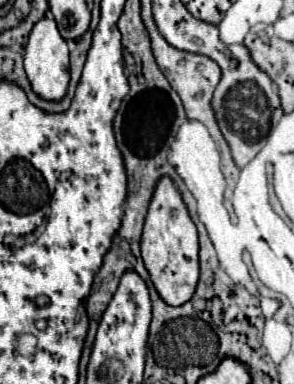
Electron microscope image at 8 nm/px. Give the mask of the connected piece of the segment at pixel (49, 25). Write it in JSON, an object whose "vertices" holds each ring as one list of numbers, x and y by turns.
{"vertices":[[40,19,32,33,30,39,24,47,24,69,28,75,28,81,34,89,34,93,44,99,44,101,60,101,66,95,68,81,70,81,70,65,68,65,68,45,62,39,56,21,54,19]]}

